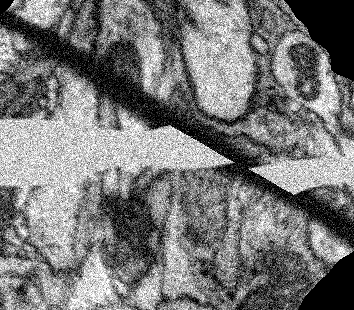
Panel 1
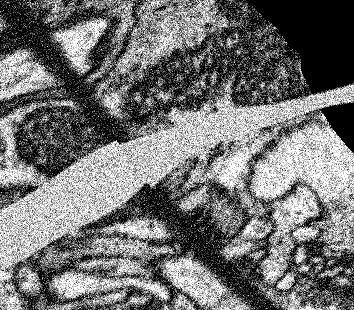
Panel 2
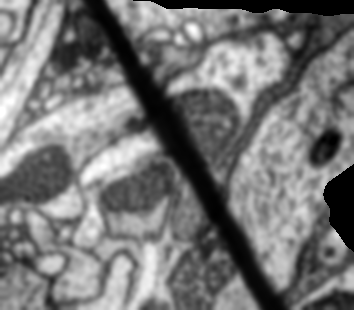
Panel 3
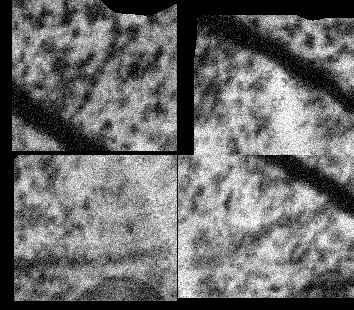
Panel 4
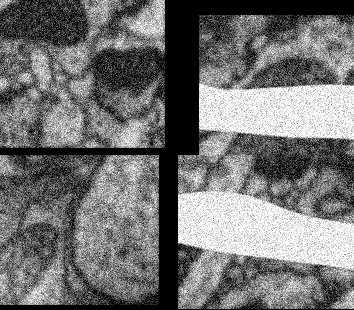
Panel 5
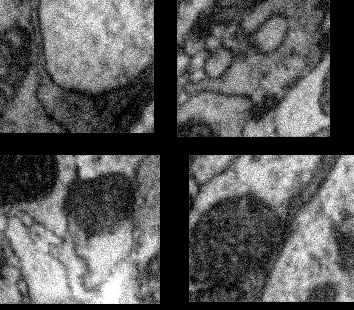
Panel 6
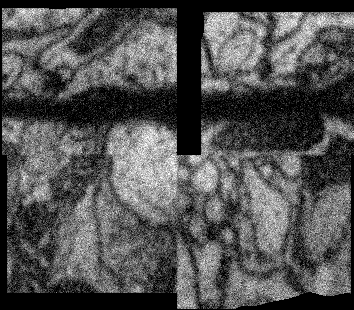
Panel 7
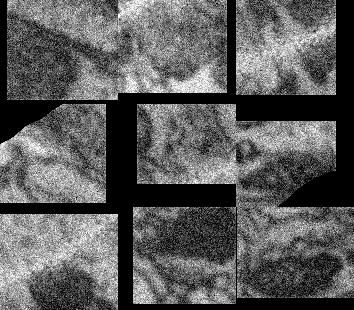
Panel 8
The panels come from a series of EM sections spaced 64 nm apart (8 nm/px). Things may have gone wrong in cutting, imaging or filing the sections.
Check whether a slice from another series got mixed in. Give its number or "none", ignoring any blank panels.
4

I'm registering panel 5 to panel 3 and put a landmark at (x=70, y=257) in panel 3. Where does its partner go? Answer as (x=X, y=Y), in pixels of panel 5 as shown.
(x=66, y=100)

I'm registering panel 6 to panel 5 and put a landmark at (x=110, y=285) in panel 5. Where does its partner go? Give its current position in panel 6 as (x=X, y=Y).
(x=94, y=75)

